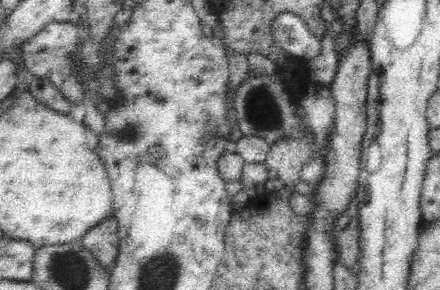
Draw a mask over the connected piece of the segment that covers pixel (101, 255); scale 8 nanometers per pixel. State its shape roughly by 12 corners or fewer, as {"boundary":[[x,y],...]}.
{"boundary":[[111,214],[81,238],[99,264],[113,266],[118,224]]}

